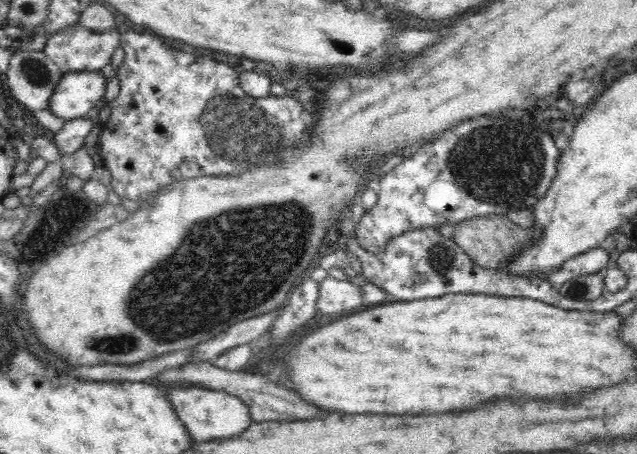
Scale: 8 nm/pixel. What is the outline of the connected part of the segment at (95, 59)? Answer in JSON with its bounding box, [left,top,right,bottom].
[43,22,122,73]

